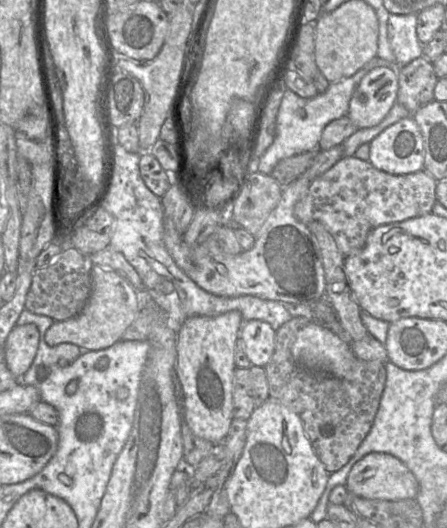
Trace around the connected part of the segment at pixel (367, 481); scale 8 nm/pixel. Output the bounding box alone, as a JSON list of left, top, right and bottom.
[346,452,419,501]

